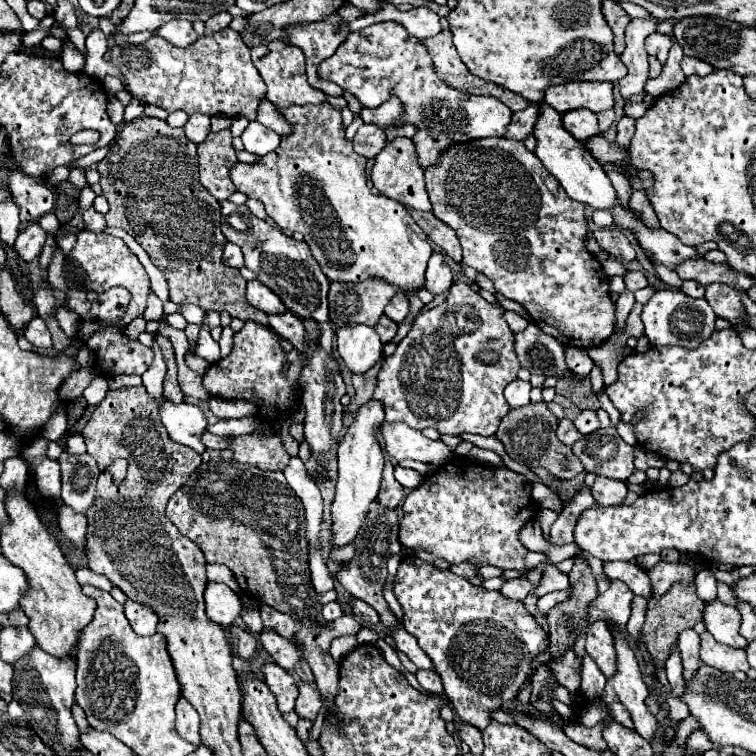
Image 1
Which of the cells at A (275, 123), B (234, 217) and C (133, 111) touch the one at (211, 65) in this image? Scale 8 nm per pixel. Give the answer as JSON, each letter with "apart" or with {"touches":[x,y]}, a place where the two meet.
{"A":{"touches":[258,107]},"B":"apart","C":{"touches":[137,98]}}

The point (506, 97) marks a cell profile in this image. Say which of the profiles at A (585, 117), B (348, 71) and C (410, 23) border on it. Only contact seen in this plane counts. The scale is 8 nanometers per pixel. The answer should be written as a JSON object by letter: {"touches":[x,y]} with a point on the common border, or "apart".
{"A":"apart","B":{"touches":[462,90]},"C":{"touches":[431,36]}}

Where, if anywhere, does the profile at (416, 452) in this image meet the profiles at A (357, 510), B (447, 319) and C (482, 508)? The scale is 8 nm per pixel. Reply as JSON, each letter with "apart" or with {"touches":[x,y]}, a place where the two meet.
{"A":{"touches":[379,438]},"B":{"touches":[403,422]},"C":{"touches":[444,462]}}

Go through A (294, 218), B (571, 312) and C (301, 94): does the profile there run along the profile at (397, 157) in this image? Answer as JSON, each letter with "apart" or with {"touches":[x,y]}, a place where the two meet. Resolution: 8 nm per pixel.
{"A":{"touches":[392,198]},"B":{"touches":[427,192]},"C":"apart"}

